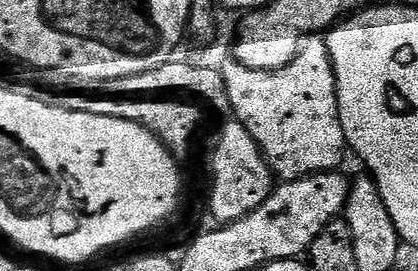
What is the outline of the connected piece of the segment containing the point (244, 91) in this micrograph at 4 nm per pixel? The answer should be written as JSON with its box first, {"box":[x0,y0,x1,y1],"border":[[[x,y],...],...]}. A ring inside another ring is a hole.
{"box":[220,35,348,182],"border":[[[311,35],[305,38],[298,55],[279,69],[253,69],[233,59],[227,61],[220,68],[224,87],[228,87],[233,120],[240,122],[249,131],[271,170],[283,182],[297,181],[312,173],[329,173],[339,168],[342,156],[348,153],[348,146],[344,127],[340,123],[334,65],[330,61],[325,36]]]}

